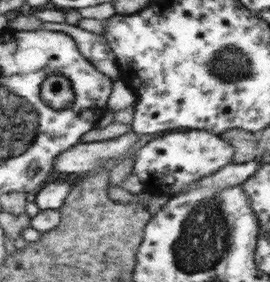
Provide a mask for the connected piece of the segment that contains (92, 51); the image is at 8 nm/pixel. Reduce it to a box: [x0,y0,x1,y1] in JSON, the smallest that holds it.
[43,22,119,81]

